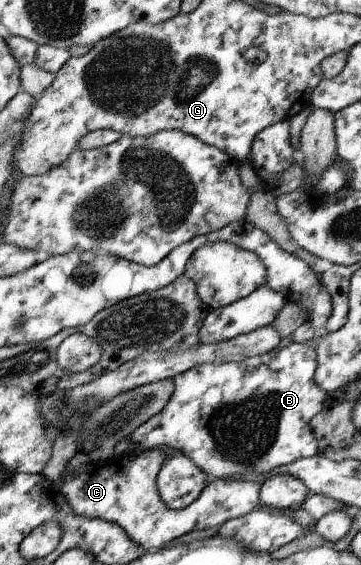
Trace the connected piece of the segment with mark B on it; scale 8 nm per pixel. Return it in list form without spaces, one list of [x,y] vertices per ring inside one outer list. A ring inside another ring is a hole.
[[[293,342],[261,356],[226,364],[201,364],[174,377],[174,392],[167,405],[128,436],[139,450],[175,448],[183,451],[209,478],[228,478],[247,473],[269,477],[275,468],[318,454],[310,421],[324,406],[328,394],[314,380],[317,354],[313,343]]]

